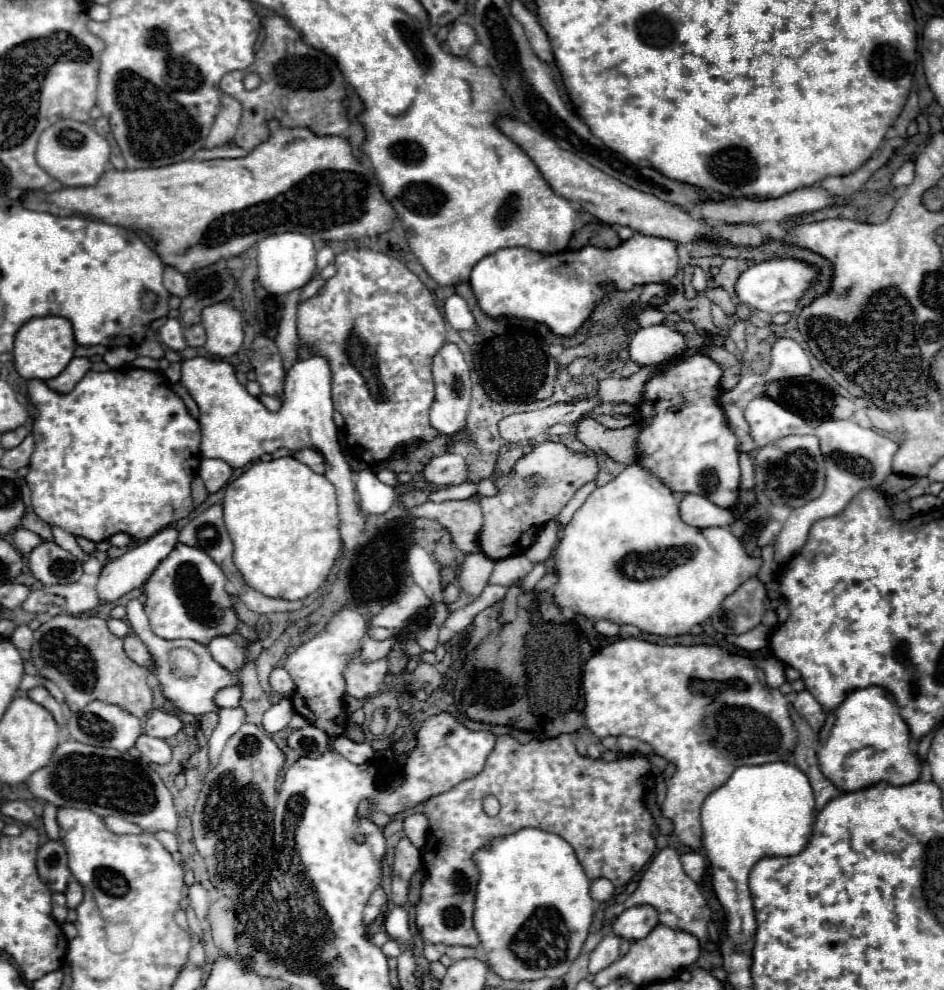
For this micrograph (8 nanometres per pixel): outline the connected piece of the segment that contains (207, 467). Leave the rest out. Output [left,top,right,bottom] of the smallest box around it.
[198,459,232,493]

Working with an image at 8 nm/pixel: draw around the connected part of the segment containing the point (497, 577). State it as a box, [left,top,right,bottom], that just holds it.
[490,555,534,587]

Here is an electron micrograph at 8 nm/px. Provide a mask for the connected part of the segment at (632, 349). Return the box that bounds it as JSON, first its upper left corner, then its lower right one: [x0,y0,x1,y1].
[628,323,686,365]

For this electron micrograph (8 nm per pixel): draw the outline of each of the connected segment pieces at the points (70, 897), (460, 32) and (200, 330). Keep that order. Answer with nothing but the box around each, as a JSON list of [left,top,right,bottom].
[[66,879,82,909],[446,23,476,57],[184,325,206,347]]

